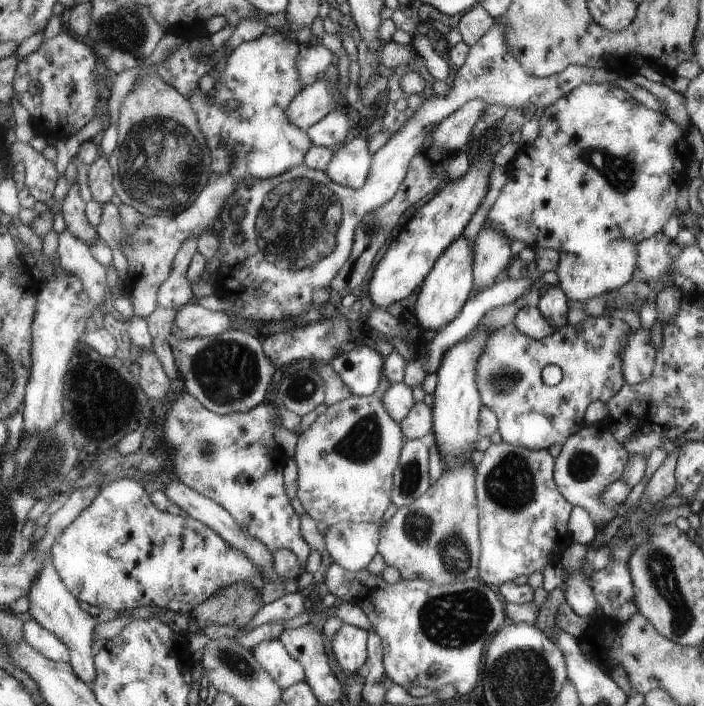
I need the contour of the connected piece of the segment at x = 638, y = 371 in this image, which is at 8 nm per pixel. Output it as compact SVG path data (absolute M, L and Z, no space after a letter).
M637 328L627 334L627 348L621 352L621 372L624 382L630 385L644 381L652 374L655 350L649 340L649 330Z

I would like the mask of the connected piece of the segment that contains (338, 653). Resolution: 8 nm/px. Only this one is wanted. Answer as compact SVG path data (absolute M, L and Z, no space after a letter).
M342 624L331 640L331 650L337 665L351 673L363 671L367 658L367 640L367 631Z

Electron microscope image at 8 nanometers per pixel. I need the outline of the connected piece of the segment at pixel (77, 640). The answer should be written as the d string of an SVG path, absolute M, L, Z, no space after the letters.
M51 556L43 559L40 571L33 579L32 586L25 594L29 601L28 613L30 618L36 620L44 629L48 629L56 637L60 637L71 653L68 664L76 675L89 686L92 686L96 678L95 656L91 654L91 644L95 638L92 636L93 628L97 622L95 617L79 608L78 600L75 600L71 593L61 582L60 576L52 563Z

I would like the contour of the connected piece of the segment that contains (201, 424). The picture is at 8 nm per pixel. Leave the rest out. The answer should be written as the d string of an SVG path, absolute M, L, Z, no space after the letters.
M185 390L171 402L165 403L168 409L162 427L165 444L169 446L170 462L178 480L221 506L236 520L235 524L243 534L261 542L271 554L275 550L289 549L297 557L300 569L304 570L310 546L300 531L300 516L293 512L283 490L281 468L285 466L285 456L283 450L273 442L273 418L277 414L268 399L256 404L251 411L226 415L212 413Z

